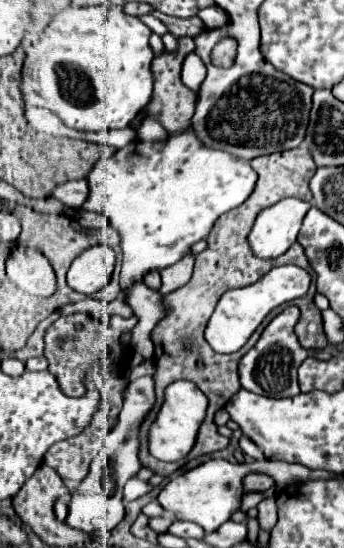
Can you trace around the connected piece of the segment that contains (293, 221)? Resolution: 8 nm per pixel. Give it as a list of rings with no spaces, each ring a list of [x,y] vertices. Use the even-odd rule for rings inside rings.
[[[286,198],[262,210],[250,232],[250,246],[258,258],[276,258],[284,254],[298,238],[302,218],[310,204],[298,198]]]

